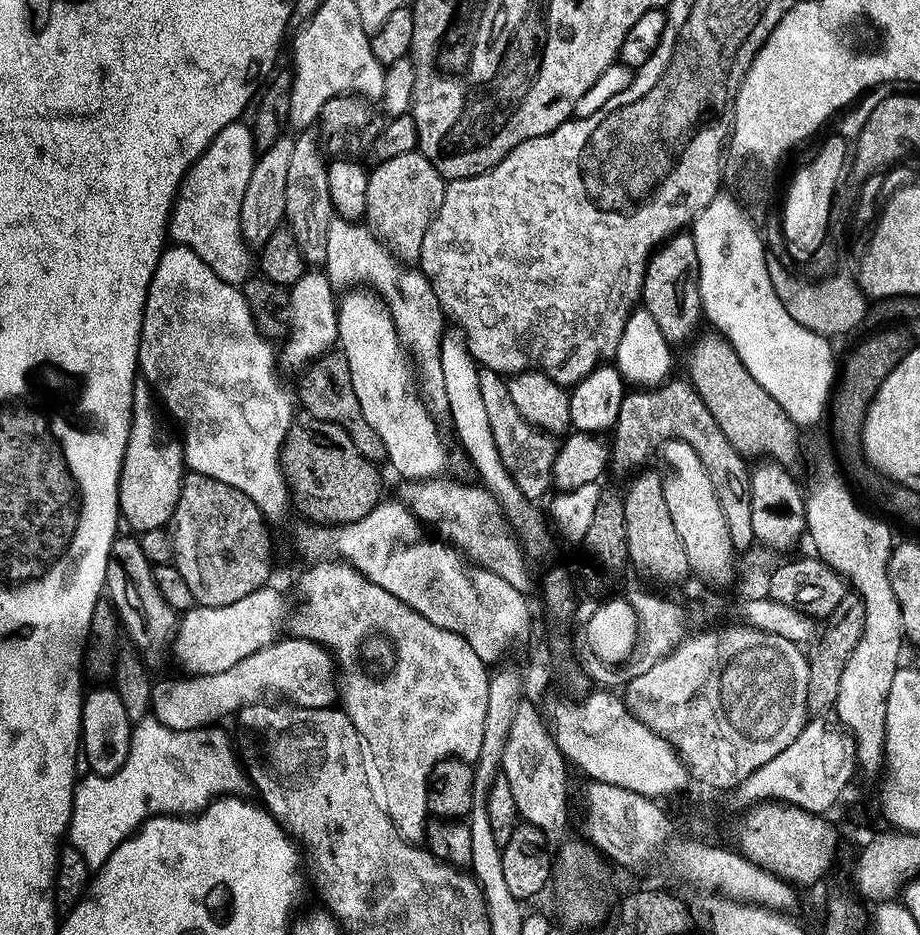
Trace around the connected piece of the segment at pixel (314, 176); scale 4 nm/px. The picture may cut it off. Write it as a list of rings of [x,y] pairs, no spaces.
[[[301,131],[293,139],[292,145],[294,151],[290,154],[286,173],[284,218],[286,226],[294,234],[294,242],[298,242],[298,250],[302,250],[305,265],[320,266],[326,258],[326,234],[334,218],[327,177],[329,161],[324,149],[320,147],[320,137],[315,131]]]

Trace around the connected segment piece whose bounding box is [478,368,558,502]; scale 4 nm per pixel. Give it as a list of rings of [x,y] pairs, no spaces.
[[[480,368],[479,371],[478,387],[482,392],[483,405],[488,404],[487,420],[490,422],[491,433],[494,434],[494,445],[502,465],[529,502],[540,500],[547,494],[548,488],[553,487],[552,471],[558,447],[557,437],[534,427],[526,422],[526,418],[522,418],[522,414],[518,414],[518,406],[510,402],[508,385],[501,373],[489,368]]]

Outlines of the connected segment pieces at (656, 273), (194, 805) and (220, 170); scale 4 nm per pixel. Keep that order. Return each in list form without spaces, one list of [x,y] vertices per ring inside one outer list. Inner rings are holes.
[[[691,231],[677,232],[652,253],[644,275],[642,306],[658,322],[658,330],[662,330],[669,344],[679,346],[683,340],[691,341],[697,335],[700,320],[702,324],[702,305],[698,250]]]
[[[145,718],[136,722],[132,729],[132,745],[123,766],[109,776],[85,775],[85,780],[83,777],[77,783],[76,791],[72,793],[72,817],[66,833],[71,847],[76,848],[78,854],[82,854],[82,858],[86,858],[89,869],[95,870],[104,865],[106,858],[114,854],[114,850],[123,840],[139,832],[144,821],[152,816],[195,814],[222,796],[243,793],[244,782],[246,786],[246,769],[235,747],[228,752],[192,752],[194,748],[198,750],[208,746],[226,746],[229,743],[230,736],[224,733],[220,726],[179,732],[160,724],[155,718]],[[204,784],[212,784],[214,788],[208,790],[204,788]]]
[[[237,122],[218,130],[218,134],[206,146],[206,150],[198,157],[176,192],[176,201],[172,204],[172,217],[168,219],[168,236],[179,247],[194,250],[222,282],[230,282],[237,286],[243,285],[244,281],[254,272],[254,252],[248,247],[242,234],[240,215],[242,214],[242,194],[246,194],[246,185],[250,183],[250,174],[254,170],[257,158],[254,138],[251,127],[247,123]]]

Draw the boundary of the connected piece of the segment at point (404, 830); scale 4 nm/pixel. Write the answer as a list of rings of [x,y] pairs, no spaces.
[[[417,612],[413,614],[412,620],[414,620],[414,626],[416,626],[416,632],[418,632],[418,652],[396,652],[396,668],[392,668],[392,676],[388,676],[388,680],[364,680],[364,676],[360,676],[360,668],[356,668],[356,660],[352,660],[352,656],[356,656],[356,652],[339,652],[337,656],[344,656],[344,660],[340,664],[348,664],[348,668],[338,668],[338,688],[342,693],[342,702],[344,698],[342,710],[354,722],[363,747],[366,749],[366,760],[370,765],[372,793],[378,802],[378,806],[391,818],[393,826],[399,830],[403,840],[420,842],[425,839],[426,825],[430,819],[428,811],[428,779],[432,773],[432,767],[440,763],[441,760],[449,758],[459,758],[464,762],[474,762],[480,756],[482,734],[486,730],[486,706],[488,705],[488,678],[490,672],[482,658],[478,658],[478,655],[474,654],[470,642],[466,642],[458,634],[454,634],[445,628],[439,628],[434,622],[430,622]]]

